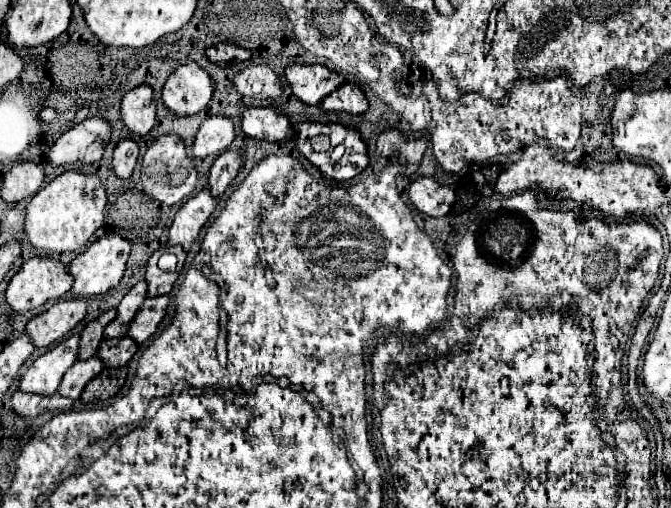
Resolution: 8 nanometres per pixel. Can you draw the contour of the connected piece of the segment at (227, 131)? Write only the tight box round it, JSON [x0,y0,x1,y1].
[193,115,235,157]

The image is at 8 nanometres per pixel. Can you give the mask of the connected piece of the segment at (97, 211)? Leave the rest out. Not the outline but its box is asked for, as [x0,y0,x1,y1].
[25,171,107,255]

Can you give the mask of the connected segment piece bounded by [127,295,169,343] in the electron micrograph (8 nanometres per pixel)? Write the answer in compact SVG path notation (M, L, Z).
M161 295L161 297L151 297L145 299L143 307L139 309L139 313L135 315L133 323L129 325L129 337L137 343L147 341L159 327L159 323L163 321L165 313L169 307L169 295Z

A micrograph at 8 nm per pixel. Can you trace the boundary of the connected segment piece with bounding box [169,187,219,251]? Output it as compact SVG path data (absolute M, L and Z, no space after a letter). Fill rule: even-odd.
M203 187L195 197L187 199L177 211L169 229L169 245L181 245L185 251L189 251L217 205L219 199L211 195L209 187Z

